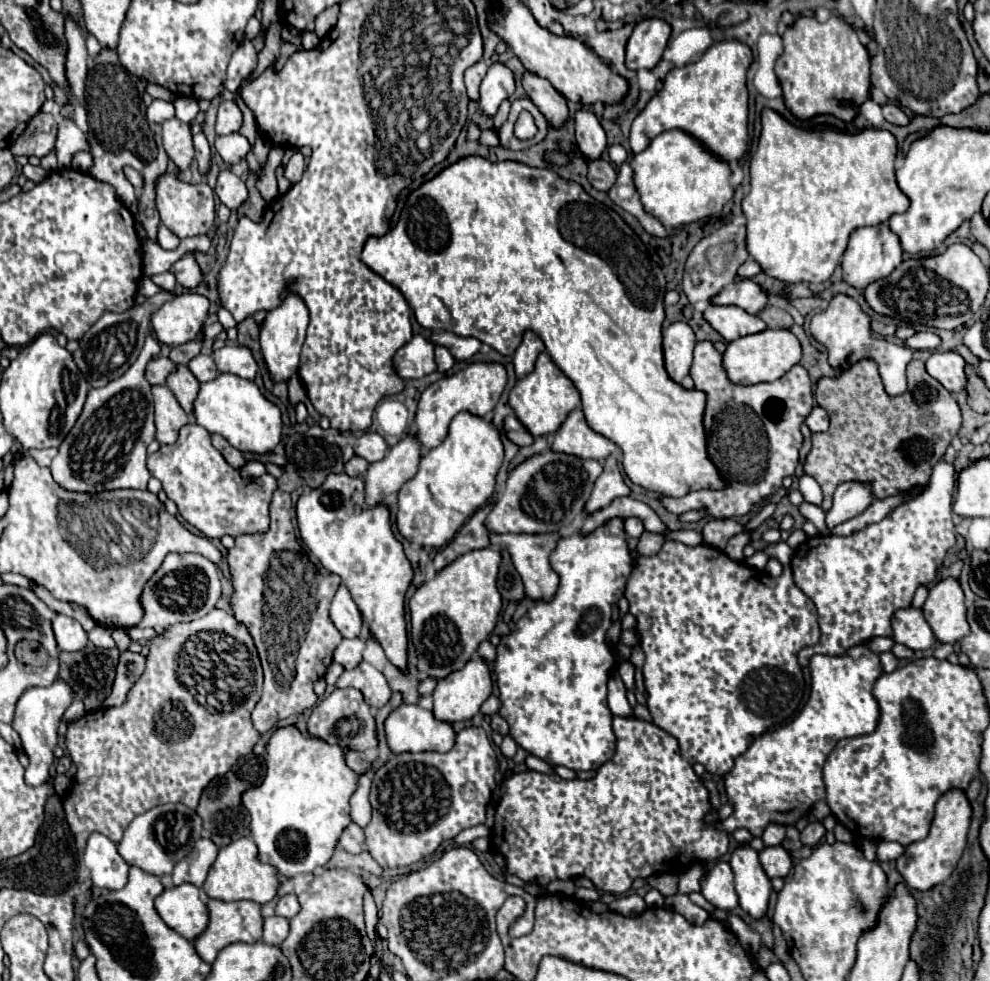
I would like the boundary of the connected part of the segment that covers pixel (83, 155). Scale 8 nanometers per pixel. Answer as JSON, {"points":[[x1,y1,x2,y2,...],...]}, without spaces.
{"points":[[78,151,72,155,72,167,78,171,88,171,92,167,92,155,88,151]]}

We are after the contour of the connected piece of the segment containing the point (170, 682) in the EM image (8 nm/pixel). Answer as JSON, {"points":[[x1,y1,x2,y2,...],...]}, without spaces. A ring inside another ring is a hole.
{"points":[[212,609,196,621,172,625,156,635,150,641,146,669,132,685,126,703,86,713,82,719,72,721,66,731,64,743,78,771,64,799,64,813,78,847,84,849,94,831,118,843,132,819,156,805,184,803,196,809,204,787,216,775,228,773,240,757,252,753,254,743,260,739,260,733,252,725,251,712,261,697,263,679,262,666,248,629,228,611],[198,631,230,633,238,637,250,653,255,671,252,690,248,699,232,713,210,715,178,681,176,657,186,639],[186,705,194,705,194,717]]}

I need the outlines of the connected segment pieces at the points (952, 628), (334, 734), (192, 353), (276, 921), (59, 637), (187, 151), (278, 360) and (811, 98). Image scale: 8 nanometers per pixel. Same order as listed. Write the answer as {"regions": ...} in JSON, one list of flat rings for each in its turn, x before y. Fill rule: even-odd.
{"regions":[[[944,579,936,583,928,593,922,613,932,627,936,641,940,643,954,645,970,633,966,621,964,593,956,579]],[[334,689,322,703,318,703,308,717,308,735,354,751,374,749,378,745,374,717,358,689]],[[198,335,196,339,192,339,192,341,188,341,188,343,184,343,184,345,178,345,178,347,174,347,172,351,170,351,170,359,178,365,178,363,182,363,182,365,186,365,192,357,196,357,198,353,200,353,200,349,202,349,202,335]],[[276,915,268,917,268,919,264,919,264,937,262,937,262,941,270,943,270,945,280,945,288,937,288,931,290,931,288,919,276,917]],[[56,615,52,627,54,627,54,635,60,651,82,651,86,647,88,637,78,621,66,615]],[[172,117,162,123,162,135,164,135,164,149,166,149,168,157,176,163,176,167,180,171,190,167,190,163,194,159,190,125]],[[298,295,286,297,280,307,272,309,266,315,264,325,260,327,260,345,262,345,262,353,264,353,268,373,270,373,274,383,288,381,292,375,296,375,300,349,302,349,302,343,304,343,304,337,306,337,306,327,308,327,308,309]],[[800,17,782,37,784,53,776,59,776,77,782,87,786,109,800,121,816,115,832,115,852,123,858,107,870,99,870,59,854,29,840,17,818,23,814,17]]]}

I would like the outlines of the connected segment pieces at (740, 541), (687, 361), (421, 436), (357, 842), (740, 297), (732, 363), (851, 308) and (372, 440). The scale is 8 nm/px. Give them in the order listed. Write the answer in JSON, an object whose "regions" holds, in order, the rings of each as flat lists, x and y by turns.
{"regions":[[[742,531,740,535,736,535,736,537,732,537,732,539,728,541,724,553,726,553,732,561,742,561,742,559,744,559,744,553,742,553,742,551,744,551,748,539,750,539,750,531]],[[672,323,662,337,664,369,672,381,680,383,692,365,692,349,696,345,694,331,688,323]],[[470,363,466,369,454,373,454,375,444,375,440,381,432,383,418,399,418,411,416,411,416,431,414,437,424,449,438,447,442,439,448,433,450,421,460,413,468,411,476,417,484,417,492,413,496,407,504,385,506,385,506,369,500,363]],[[350,823,342,835,340,835,340,841,338,841,348,853,360,853,362,851,362,845,364,845,364,831,356,825,356,823]],[[742,279,722,289,718,295,712,297,710,303,712,305,736,305,750,315,758,315,766,307,768,299,760,285,756,285,752,279]],[[766,329,756,335,740,337,728,343,722,353,722,367,732,383,738,385,756,385,770,383,780,379,786,371,790,371,800,361,800,341,788,329]],[[838,293,830,299,830,303,824,311,820,311,812,317,810,333,818,343,822,343,826,347,828,363,834,369,848,369,850,365,854,365,862,359,872,359,872,361,876,361,876,365,880,369,880,377,882,377,886,393,890,393,892,397,902,395,906,391,906,365,912,359,912,349,896,345,896,343,888,343,884,339,874,339,870,335,870,323,872,323,870,315,864,313,852,297]],[[366,431,352,443,352,449,354,449,354,455,366,459,368,463,374,463,386,455,388,445,382,439,382,435,378,435,374,431]]]}

